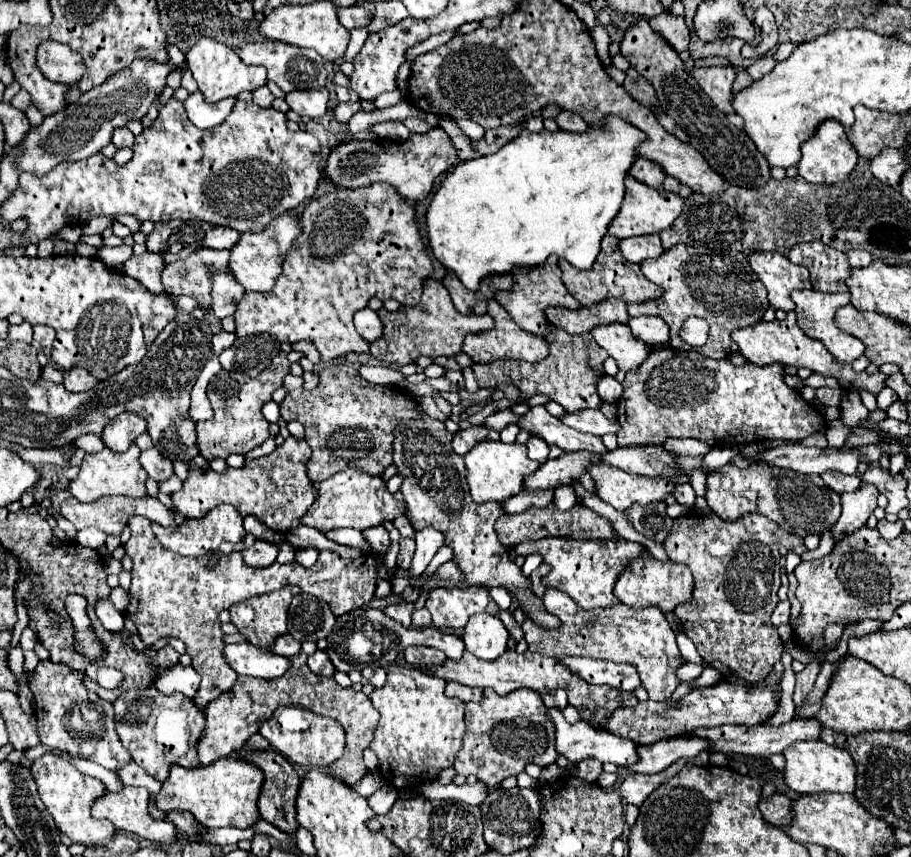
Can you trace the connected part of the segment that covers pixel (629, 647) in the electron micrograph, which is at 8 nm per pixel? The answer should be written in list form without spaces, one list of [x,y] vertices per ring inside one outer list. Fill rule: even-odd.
[[[547,588],[543,596],[543,606],[549,614],[561,620],[561,626],[543,628],[531,618],[525,618],[521,628],[525,632],[525,640],[531,652],[539,652],[543,656],[577,654],[613,662],[631,662],[637,668],[641,684],[649,692],[649,698],[659,702],[671,698],[671,694],[679,686],[675,670],[681,666],[681,652],[675,642],[675,632],[671,630],[669,622],[665,620],[665,614],[657,606],[645,606],[643,610],[639,610],[617,602],[609,608],[583,610],[575,604],[575,600],[569,594],[555,588]]]

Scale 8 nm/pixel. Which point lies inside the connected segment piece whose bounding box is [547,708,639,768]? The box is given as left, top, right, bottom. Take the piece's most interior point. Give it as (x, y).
(576, 741)

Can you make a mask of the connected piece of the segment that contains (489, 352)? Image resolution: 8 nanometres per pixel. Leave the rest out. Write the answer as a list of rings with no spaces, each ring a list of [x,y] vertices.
[[[491,298],[491,302],[487,304],[487,314],[495,320],[495,326],[487,332],[479,332],[479,334],[467,334],[465,342],[463,342],[463,352],[477,364],[477,362],[493,362],[493,360],[525,360],[525,362],[541,362],[543,358],[547,358],[547,344],[543,338],[521,330],[511,318],[509,314],[503,310],[503,306],[499,302],[495,302]]]

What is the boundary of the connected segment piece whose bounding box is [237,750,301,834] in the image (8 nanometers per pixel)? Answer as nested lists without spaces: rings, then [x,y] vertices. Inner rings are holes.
[[[239,750],[237,756],[241,760],[247,760],[251,764],[255,764],[257,768],[261,768],[261,772],[265,774],[265,782],[261,786],[261,794],[259,794],[259,814],[263,820],[275,824],[277,828],[293,834],[297,830],[297,820],[295,820],[295,798],[297,798],[297,790],[299,790],[299,776],[293,768],[291,762],[287,762],[281,754],[273,752],[273,750]]]

